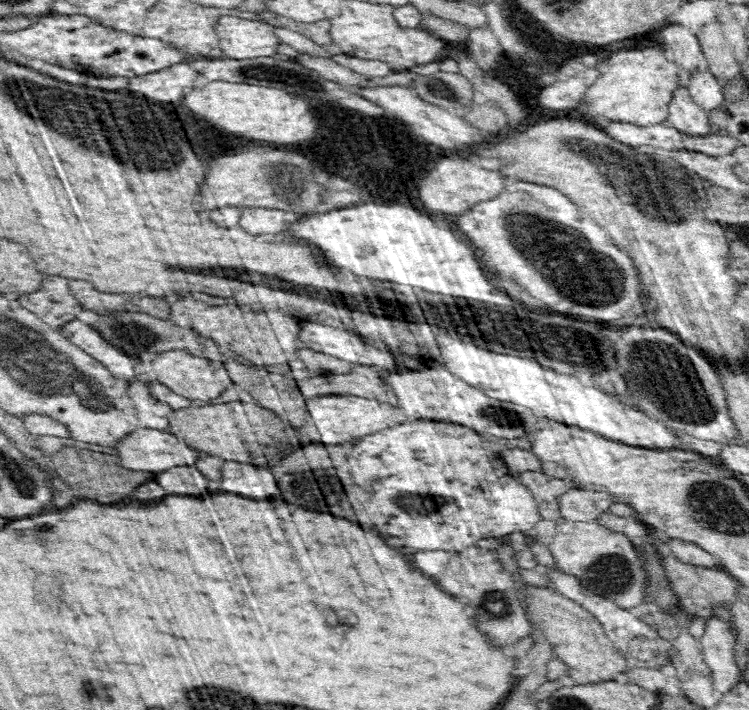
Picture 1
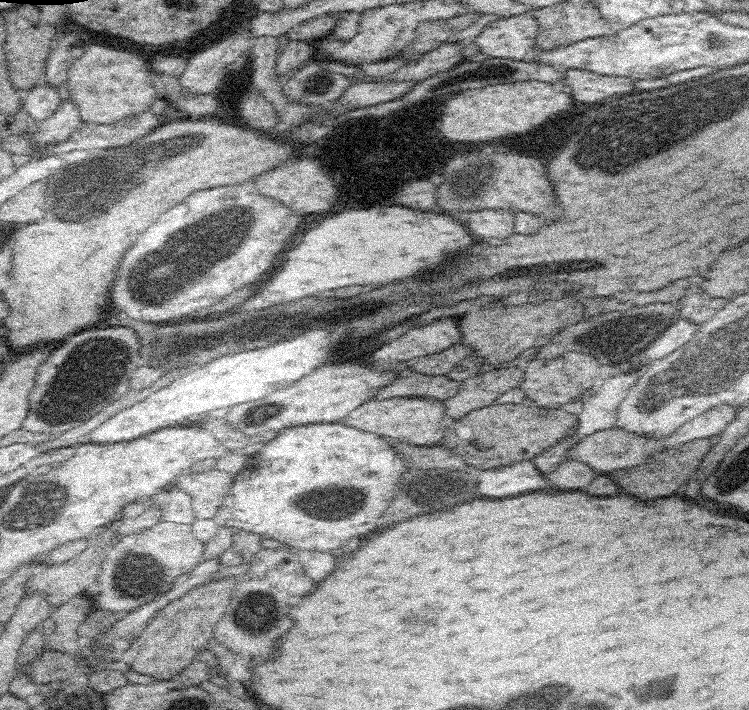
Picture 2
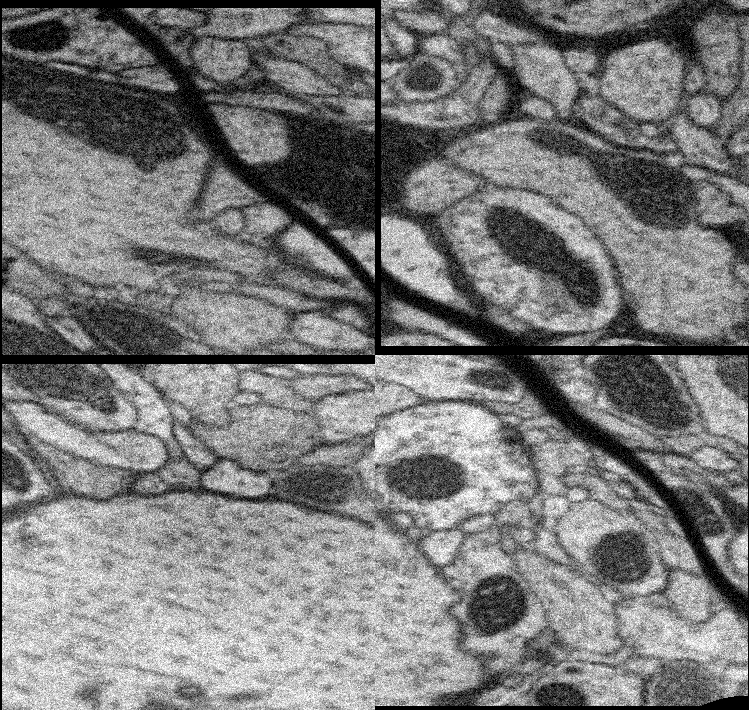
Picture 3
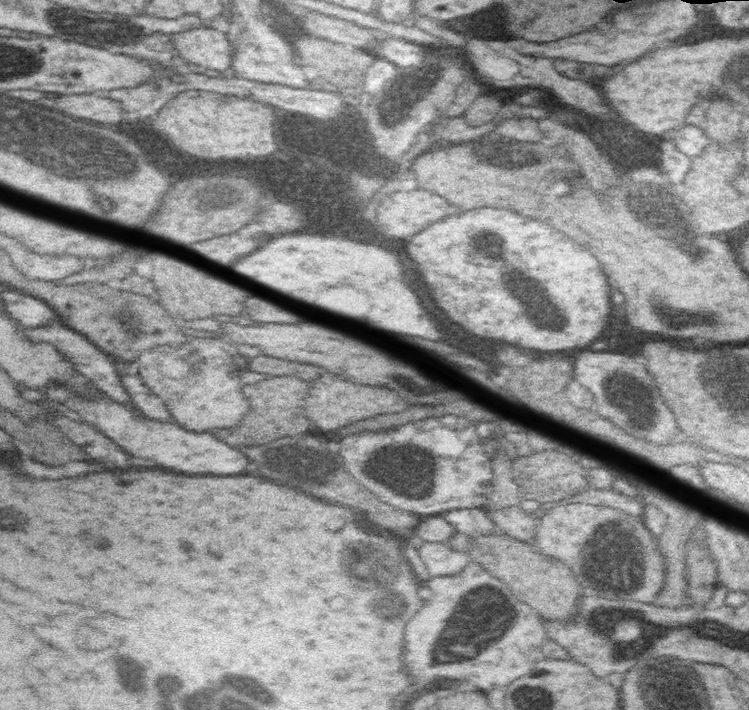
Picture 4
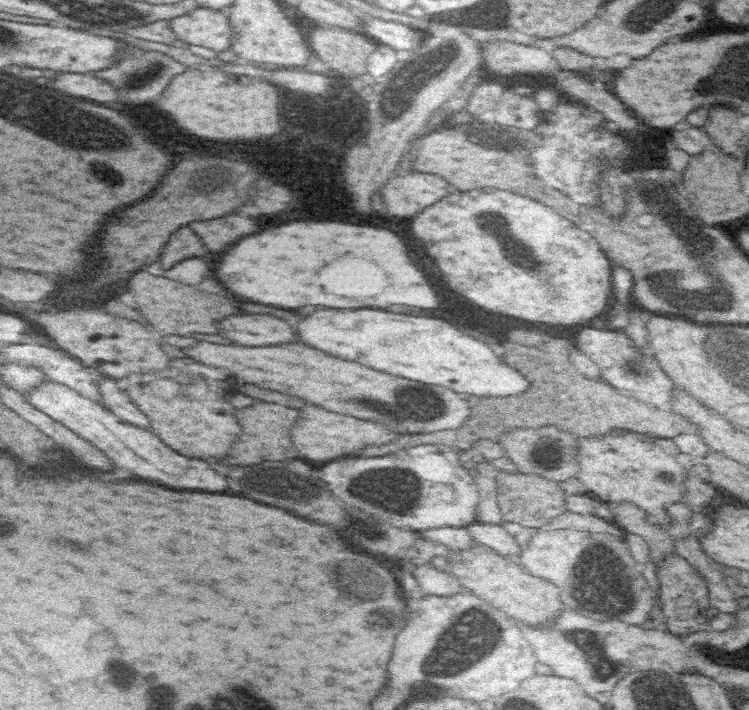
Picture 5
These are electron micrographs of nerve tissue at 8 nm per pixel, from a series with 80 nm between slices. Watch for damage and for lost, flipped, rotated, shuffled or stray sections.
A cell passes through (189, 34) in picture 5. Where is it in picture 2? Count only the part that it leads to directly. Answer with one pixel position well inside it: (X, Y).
(511, 38)

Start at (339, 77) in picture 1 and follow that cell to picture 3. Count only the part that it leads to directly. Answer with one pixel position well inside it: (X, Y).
(294, 78)

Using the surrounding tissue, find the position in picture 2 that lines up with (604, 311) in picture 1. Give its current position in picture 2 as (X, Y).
(144, 311)

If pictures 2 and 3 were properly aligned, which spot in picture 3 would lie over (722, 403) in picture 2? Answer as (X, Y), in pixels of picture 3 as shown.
(33, 406)

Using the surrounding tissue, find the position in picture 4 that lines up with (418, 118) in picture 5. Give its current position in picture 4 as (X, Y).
(411, 136)

